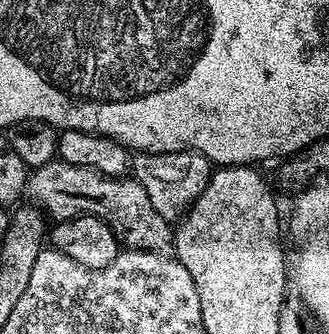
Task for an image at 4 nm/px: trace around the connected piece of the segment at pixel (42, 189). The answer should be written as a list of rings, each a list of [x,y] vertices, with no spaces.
[[[53,160],[47,162],[44,166],[35,167],[29,173],[26,194],[53,223],[64,222],[67,218],[77,218],[83,214],[89,214],[95,218],[100,218],[112,229],[121,247],[130,250],[145,250],[151,254],[171,255],[173,253],[173,227],[162,216],[158,216],[154,204],[150,204],[150,196],[146,196],[146,188],[142,188],[142,184],[138,184],[135,178],[131,176],[127,178],[107,178],[90,168],[78,168],[74,164]]]

